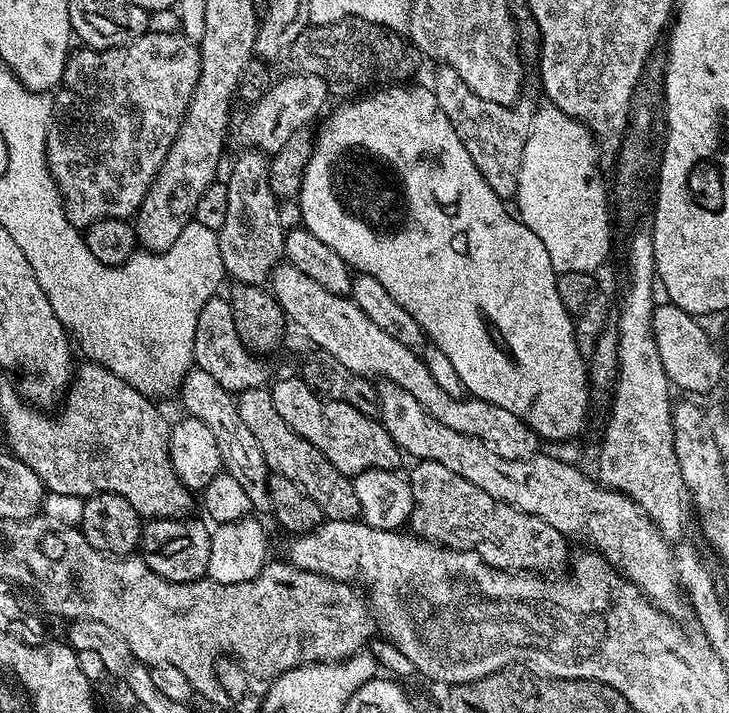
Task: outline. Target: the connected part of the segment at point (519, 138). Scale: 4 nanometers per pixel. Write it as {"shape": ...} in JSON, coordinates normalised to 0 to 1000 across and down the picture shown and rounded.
{"shape":[[[608,93],[597,97],[598,108],[590,114],[593,130],[601,137],[601,149],[606,149],[606,160],[617,168],[623,188],[639,205],[645,222],[650,222],[650,233],[667,250],[672,266],[687,281],[697,283],[708,273],[711,243],[716,227],[716,210],[722,210],[722,194],[730,175],[731,147],[709,144],[706,149],[667,143],[667,137],[656,137],[634,109],[620,95]]]}

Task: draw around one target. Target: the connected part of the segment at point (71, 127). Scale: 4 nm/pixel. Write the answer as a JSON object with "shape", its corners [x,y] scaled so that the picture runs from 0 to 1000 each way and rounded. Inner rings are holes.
{"shape":[[[204,42],[198,49],[191,50],[188,56],[160,62],[156,67],[122,67],[119,65],[107,67],[95,77],[85,122],[74,135],[71,175],[66,180],[66,198],[63,199],[63,222],[66,223],[69,244],[82,268],[85,289],[91,295],[91,306],[96,306],[102,318],[114,323],[122,320],[130,309],[144,309],[145,306],[169,309],[185,304],[187,297],[195,289],[195,278],[200,272],[200,266],[206,266],[206,261],[250,177],[255,154],[261,149],[261,137],[266,132],[266,121],[272,115],[272,104],[274,102],[274,70],[247,42],[239,45]]]}

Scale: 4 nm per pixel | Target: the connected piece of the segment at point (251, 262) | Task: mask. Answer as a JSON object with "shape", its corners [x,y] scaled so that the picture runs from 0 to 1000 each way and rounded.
{"shape":[[[335,210],[310,248],[313,283],[310,311],[300,323],[305,373],[325,398],[366,400],[390,358],[390,321],[383,310],[385,282],[370,266],[369,220],[355,210]]]}

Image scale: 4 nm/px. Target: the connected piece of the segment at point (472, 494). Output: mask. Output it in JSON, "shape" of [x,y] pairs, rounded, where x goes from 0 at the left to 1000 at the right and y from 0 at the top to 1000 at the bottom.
{"shape":[[[571,645],[565,663],[557,672],[565,682],[568,715],[562,741],[579,757],[591,763],[608,763],[612,769],[627,769],[635,774],[650,773],[663,783],[674,797],[686,797],[690,802],[722,802],[726,805],[763,805],[781,790],[781,759],[754,732],[743,732],[733,721],[722,721],[716,715],[702,712],[687,701],[672,698],[664,687],[656,687],[650,676],[639,676],[634,665],[623,665],[623,659],[612,659],[606,648],[594,645]]]}

